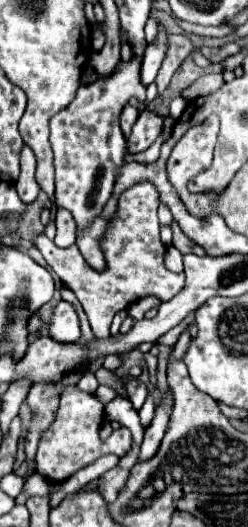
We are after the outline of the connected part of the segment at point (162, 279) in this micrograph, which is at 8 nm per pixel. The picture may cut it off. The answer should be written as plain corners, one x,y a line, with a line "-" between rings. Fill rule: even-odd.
141,182
127,188
119,196
117,210
107,224
101,238
101,252
105,256
105,270
91,268
81,252
73,248
57,248
45,234
37,236
37,248
53,268
53,272
75,292
81,302
89,326
95,338
109,338
109,326
117,312
127,310
135,300
153,296
159,302
169,302
185,284
185,274
169,272
163,266
165,244
159,240
159,220
157,220
159,192
153,182

